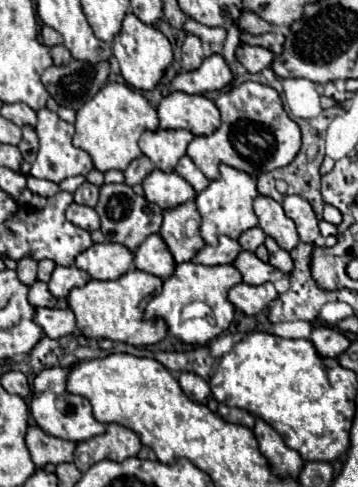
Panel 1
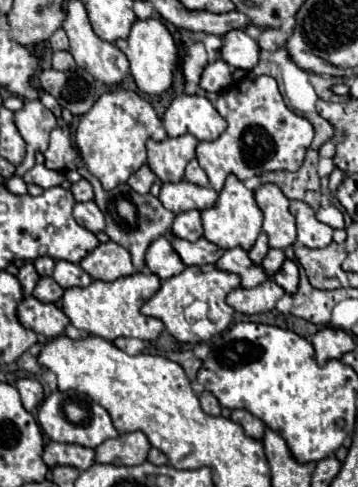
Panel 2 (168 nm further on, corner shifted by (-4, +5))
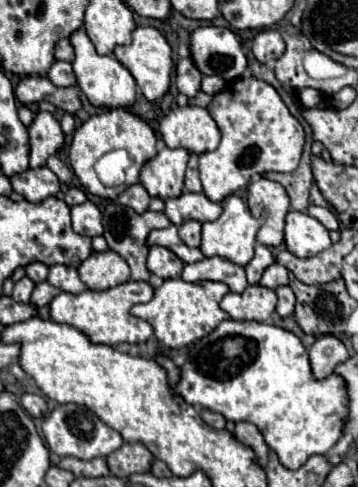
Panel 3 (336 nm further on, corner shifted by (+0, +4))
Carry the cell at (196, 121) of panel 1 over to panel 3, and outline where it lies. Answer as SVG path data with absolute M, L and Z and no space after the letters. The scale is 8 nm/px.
M175 106L159 124L161 138L169 148L187 148L193 154L203 154L215 150L221 132L201 106Z

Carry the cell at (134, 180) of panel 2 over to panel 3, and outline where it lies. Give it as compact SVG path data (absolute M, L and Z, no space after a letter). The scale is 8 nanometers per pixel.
M137 182L137 184L133 184L133 186L127 186L127 188L119 194L117 202L133 208L135 212L145 212L145 210L149 208L149 198L151 198L151 196L149 196L147 190L143 188L143 184Z

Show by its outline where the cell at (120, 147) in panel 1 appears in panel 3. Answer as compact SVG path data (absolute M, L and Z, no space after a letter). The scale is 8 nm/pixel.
M111 108L107 112L99 112L99 114L93 114L89 120L85 120L73 134L73 140L71 140L71 146L69 146L69 162L71 162L71 168L77 176L77 180L83 184L85 190L89 190L91 194L99 196L99 198L105 198L105 200L115 200L117 198L117 188L109 188L105 186L97 172L95 172L95 162L105 156L107 152L113 152L117 148L123 148L129 152L131 160L141 166L145 160L153 158L157 154L157 148L155 148L155 132L153 128L139 116L139 114L133 114L125 108Z

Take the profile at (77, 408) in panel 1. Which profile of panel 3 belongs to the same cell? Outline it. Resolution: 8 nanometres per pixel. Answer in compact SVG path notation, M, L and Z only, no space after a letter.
M59 404L55 406L45 418L43 418L43 436L49 444L49 448L57 456L75 456L81 460L89 460L95 456L107 456L113 450L117 450L123 444L123 438L109 428L101 418L97 418L95 412L91 412L87 406L79 404Z

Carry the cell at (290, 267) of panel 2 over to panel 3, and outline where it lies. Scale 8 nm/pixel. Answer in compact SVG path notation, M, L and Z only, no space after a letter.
M279 286L275 292L279 296L277 314L279 316L291 316L293 314L293 306L295 306L295 294L293 294L291 286Z

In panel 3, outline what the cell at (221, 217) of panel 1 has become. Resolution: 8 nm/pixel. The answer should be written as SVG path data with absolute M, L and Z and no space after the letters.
M229 194L223 200L223 212L217 220L213 222L205 222L203 230L201 230L201 252L209 258L209 256L221 256L227 258L235 264L245 266L251 258L253 258L253 248L255 248L255 234L261 228L261 222L255 220L247 208L247 204L237 196L237 194Z

